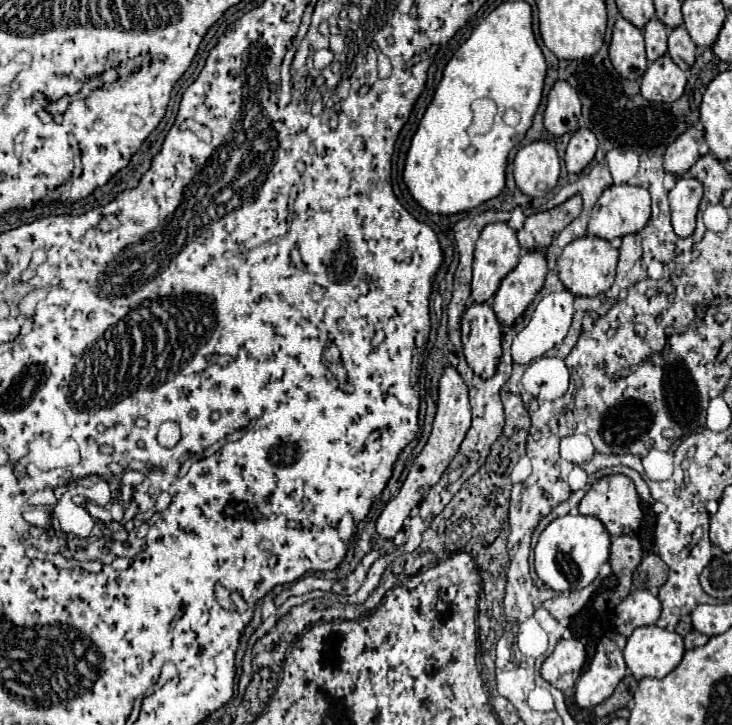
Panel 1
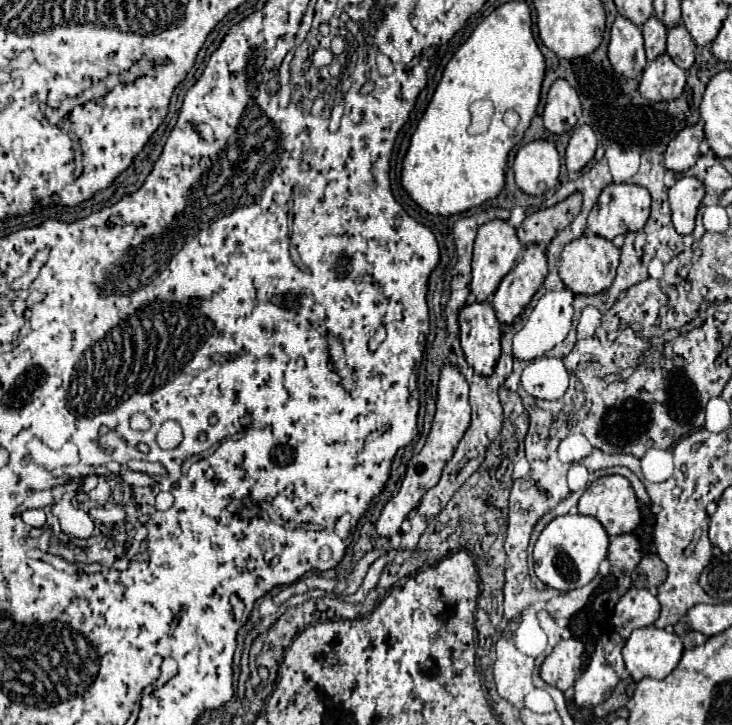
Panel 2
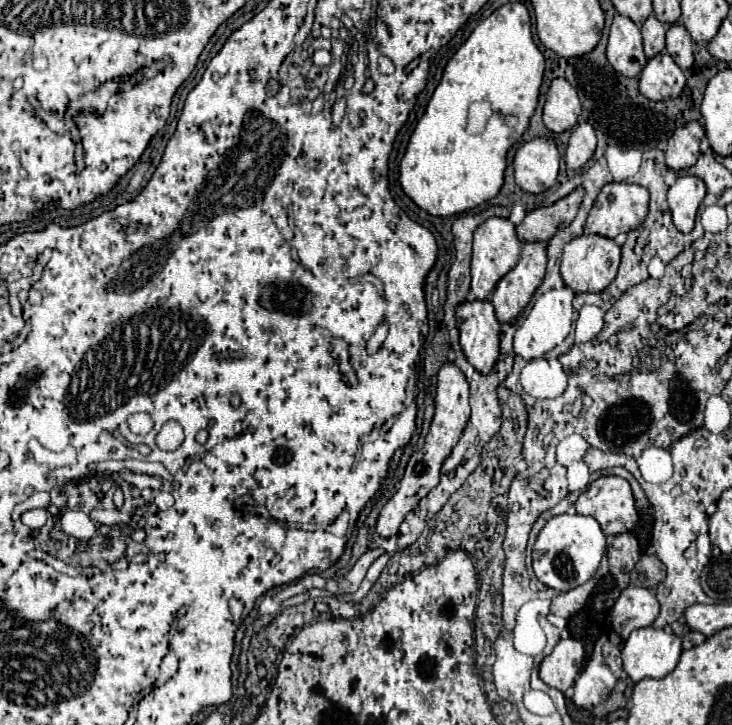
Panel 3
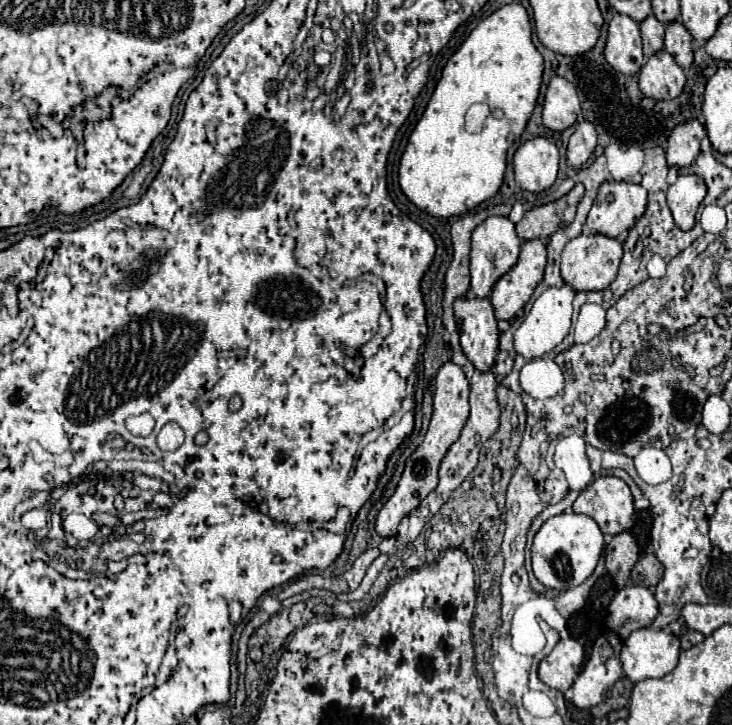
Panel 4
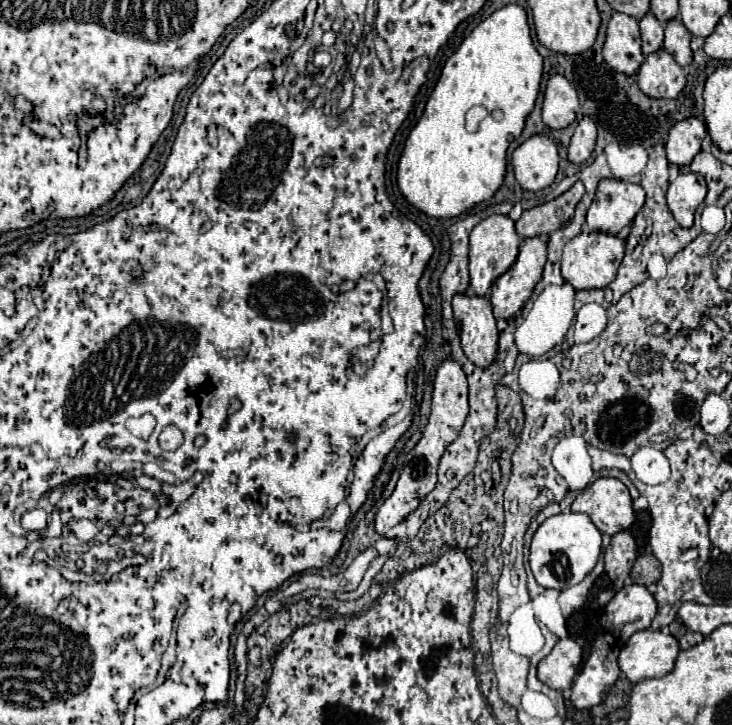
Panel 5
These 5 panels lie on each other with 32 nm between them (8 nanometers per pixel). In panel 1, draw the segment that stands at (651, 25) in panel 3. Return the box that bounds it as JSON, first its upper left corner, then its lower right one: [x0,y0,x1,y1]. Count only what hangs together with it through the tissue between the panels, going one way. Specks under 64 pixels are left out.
[644,18,668,62]

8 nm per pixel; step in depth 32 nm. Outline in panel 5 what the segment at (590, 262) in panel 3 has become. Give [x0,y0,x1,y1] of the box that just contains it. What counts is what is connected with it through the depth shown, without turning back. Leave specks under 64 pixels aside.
[562,232,626,290]

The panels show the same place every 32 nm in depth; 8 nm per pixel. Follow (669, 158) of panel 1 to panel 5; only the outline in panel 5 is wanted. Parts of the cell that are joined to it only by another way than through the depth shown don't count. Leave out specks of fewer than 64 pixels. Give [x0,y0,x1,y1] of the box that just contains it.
[666,116,706,166]

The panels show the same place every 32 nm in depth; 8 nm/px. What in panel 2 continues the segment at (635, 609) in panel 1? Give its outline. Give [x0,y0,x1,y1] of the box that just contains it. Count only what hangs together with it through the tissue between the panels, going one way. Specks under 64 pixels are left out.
[612,588,660,640]

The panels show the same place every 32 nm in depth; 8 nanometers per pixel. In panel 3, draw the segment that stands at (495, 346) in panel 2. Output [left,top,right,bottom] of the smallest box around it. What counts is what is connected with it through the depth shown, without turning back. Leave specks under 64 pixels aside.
[456,300,500,374]

